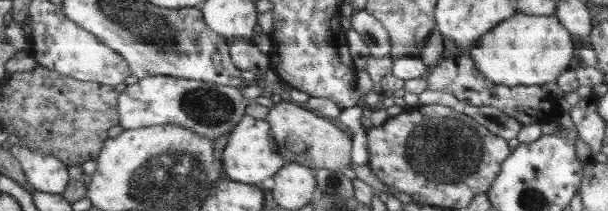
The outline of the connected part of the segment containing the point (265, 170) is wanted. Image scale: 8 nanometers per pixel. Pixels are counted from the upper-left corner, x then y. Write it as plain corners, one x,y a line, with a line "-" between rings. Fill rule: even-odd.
245,116
229,134
227,145
221,154
223,173
234,182
256,185
267,178
273,178
283,168
283,156
278,151
278,144
270,131
270,123
263,119

